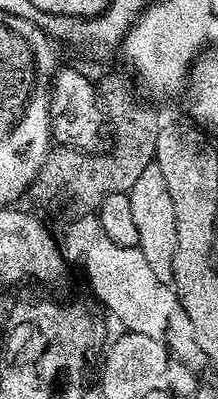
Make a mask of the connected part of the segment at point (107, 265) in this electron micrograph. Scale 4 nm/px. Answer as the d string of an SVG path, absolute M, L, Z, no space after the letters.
M96 215L81 216L85 217L75 218L66 227L65 238L62 236L59 241L66 262L81 261L81 269L89 280L90 291L106 310L109 308L125 324L124 328L128 332L159 339L178 361L192 362L192 357L196 358L199 353L195 331L191 328L187 311L183 311L179 303L176 289L172 284L156 278L155 271L151 271L141 249L119 247L119 243L114 243L103 232Z

